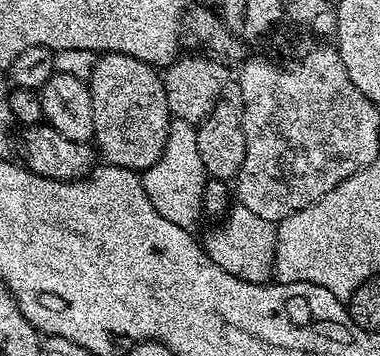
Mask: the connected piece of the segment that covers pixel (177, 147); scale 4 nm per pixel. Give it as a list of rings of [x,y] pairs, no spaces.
[[[172,120],[171,129],[168,135],[168,143],[157,163],[149,167],[141,173],[143,178],[143,186],[145,187],[145,195],[149,195],[149,203],[153,203],[153,207],[157,207],[157,211],[165,219],[169,219],[169,223],[177,223],[177,227],[181,229],[194,230],[195,224],[198,223],[199,217],[204,216],[202,207],[202,192],[208,180],[205,171],[205,163],[201,163],[201,154],[197,148],[197,128],[194,125],[185,123],[184,121]]]

